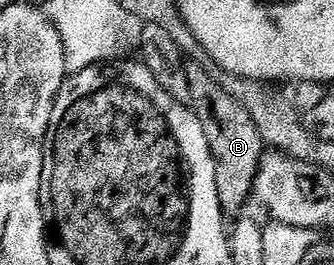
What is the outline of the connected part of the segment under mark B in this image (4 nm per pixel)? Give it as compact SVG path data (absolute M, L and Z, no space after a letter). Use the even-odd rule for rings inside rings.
M193 61L186 63L189 80L189 103L195 111L197 120L201 120L201 128L205 128L205 136L209 140L211 155L215 161L215 179L217 180L217 196L223 209L224 215L239 216L244 213L243 205L252 201L255 188L255 177L258 172L258 165L265 151L261 132L257 132L257 124L253 124L253 116L241 108L201 64Z

